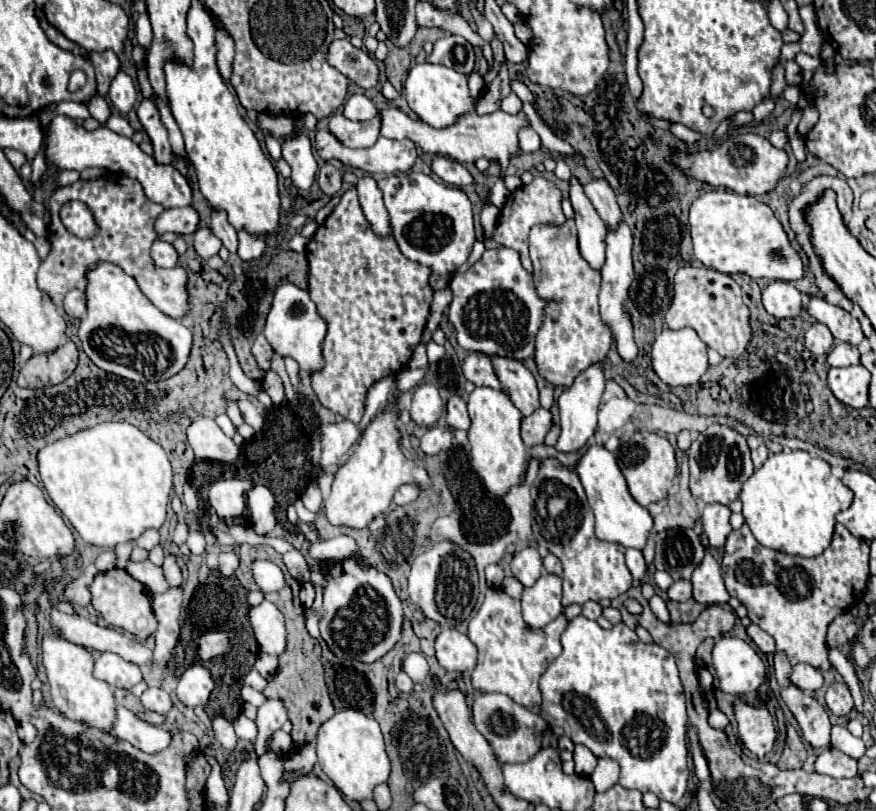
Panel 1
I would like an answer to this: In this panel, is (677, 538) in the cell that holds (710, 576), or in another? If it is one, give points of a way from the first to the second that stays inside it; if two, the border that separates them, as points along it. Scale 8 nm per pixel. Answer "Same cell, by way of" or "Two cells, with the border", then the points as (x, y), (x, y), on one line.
Two cells, with the border (690, 581), (695, 569), (705, 558), (706, 549), (702, 540), (700, 540), (701, 533)

